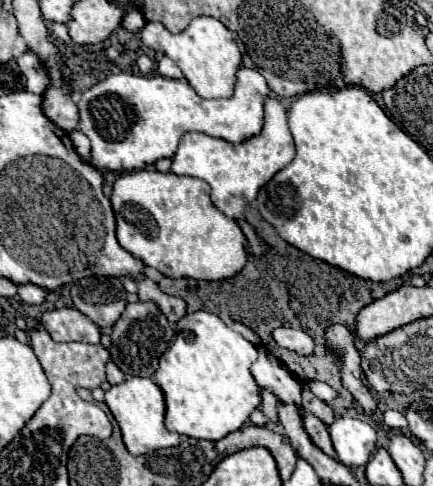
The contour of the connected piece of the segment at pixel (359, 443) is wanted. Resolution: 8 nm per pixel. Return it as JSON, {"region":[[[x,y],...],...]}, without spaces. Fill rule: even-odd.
{"region":[[[338,416],[328,430],[342,464],[362,466],[370,460],[376,448],[376,430],[368,422],[352,416]]]}

